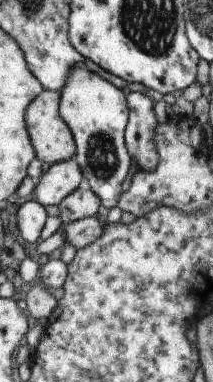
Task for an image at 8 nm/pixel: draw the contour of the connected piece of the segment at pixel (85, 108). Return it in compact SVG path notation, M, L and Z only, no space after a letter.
M83 63L72 67L59 93L59 113L72 131L76 143L73 158L83 170L87 187L98 195L100 203L108 209L117 206L121 185L131 169L124 138L129 117L126 95L101 75L87 70Z

